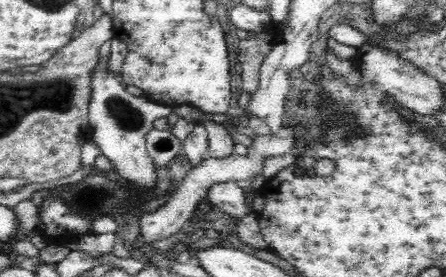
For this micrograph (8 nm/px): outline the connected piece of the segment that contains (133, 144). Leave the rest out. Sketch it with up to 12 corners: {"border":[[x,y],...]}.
{"border":[[108,69],[91,75],[92,141],[141,193],[157,187],[146,135],[172,107],[127,92]]}

